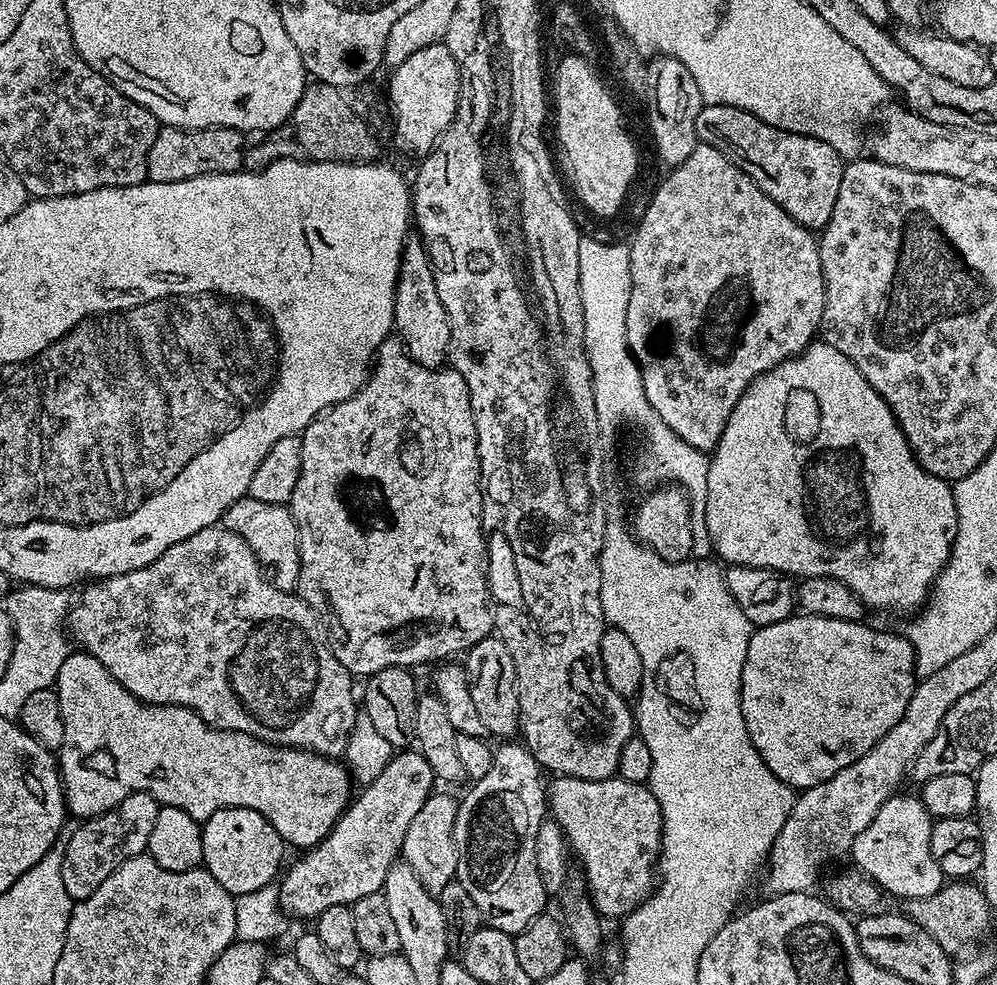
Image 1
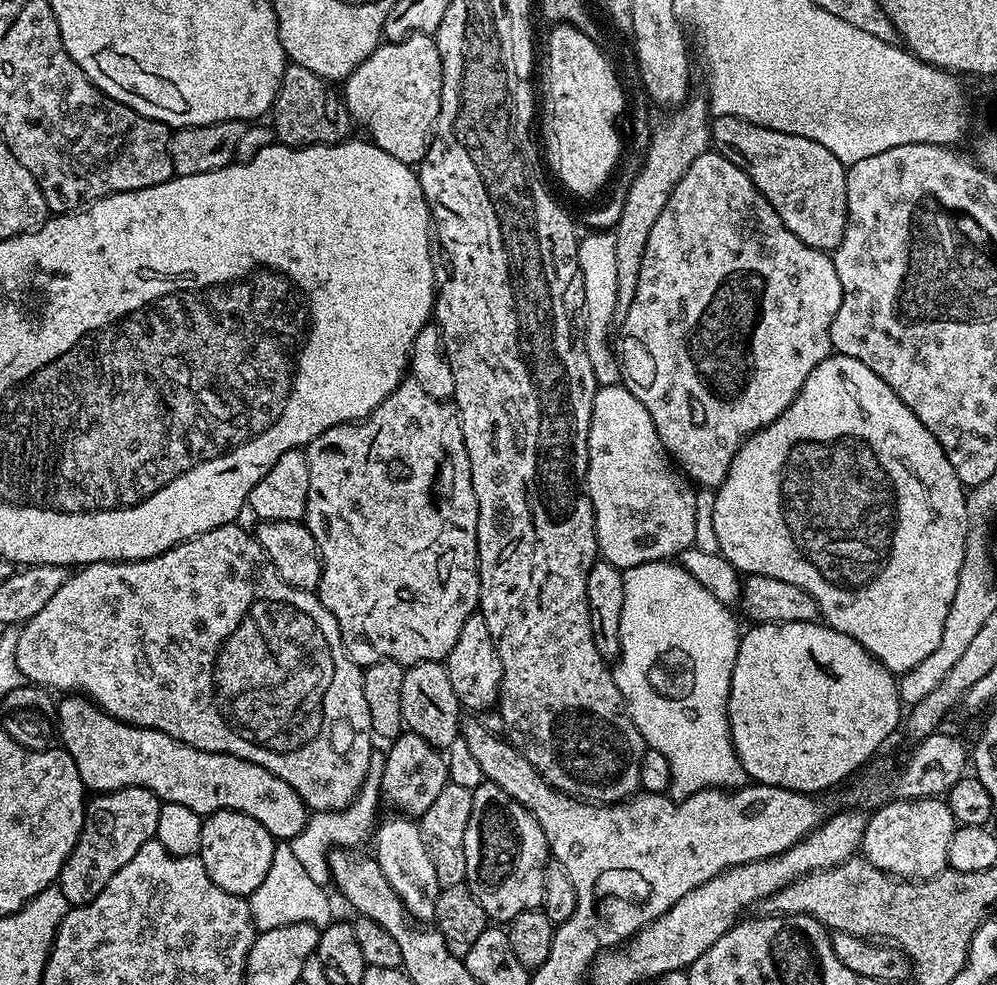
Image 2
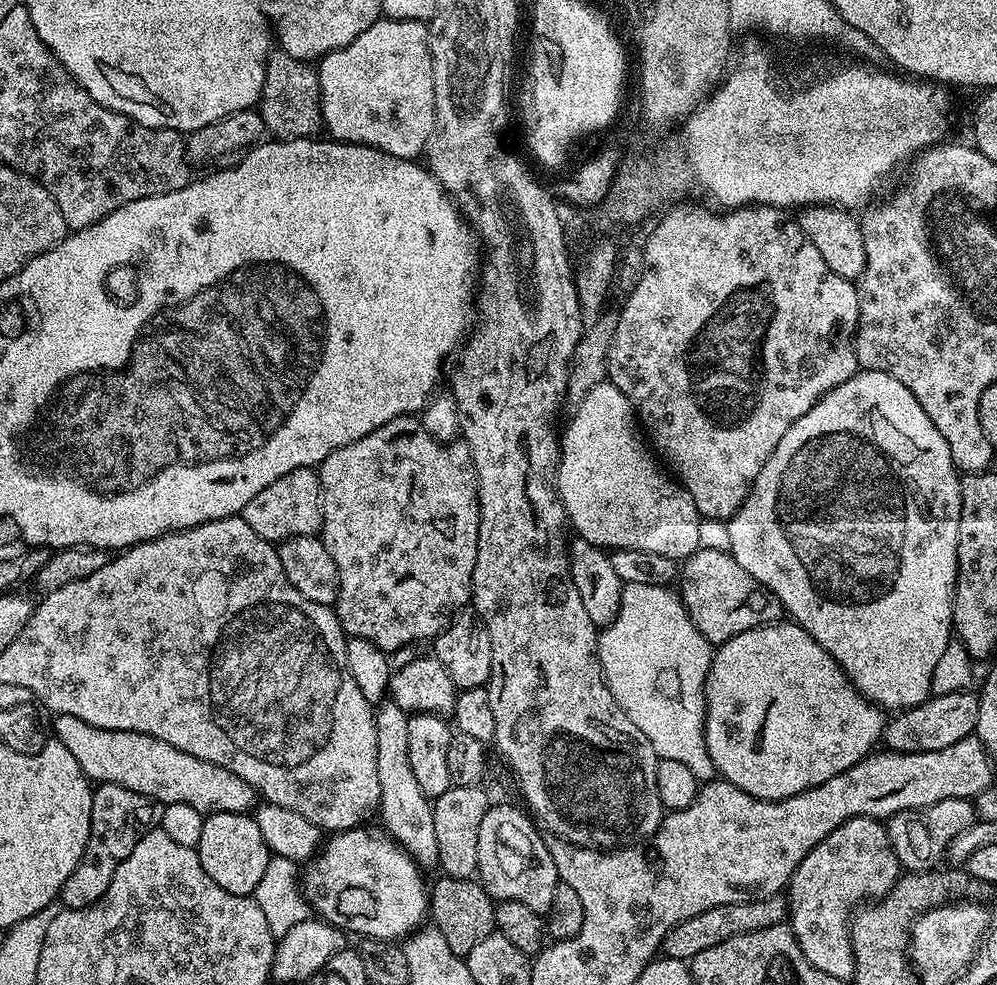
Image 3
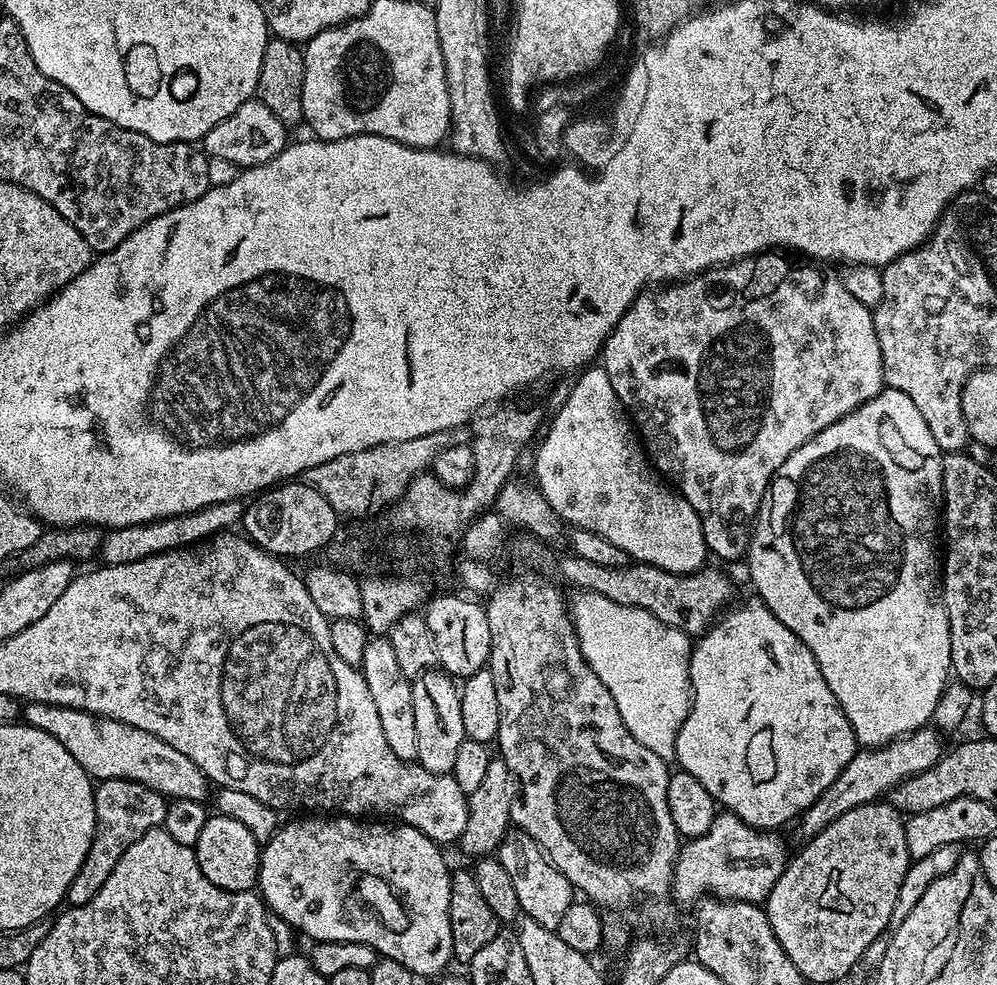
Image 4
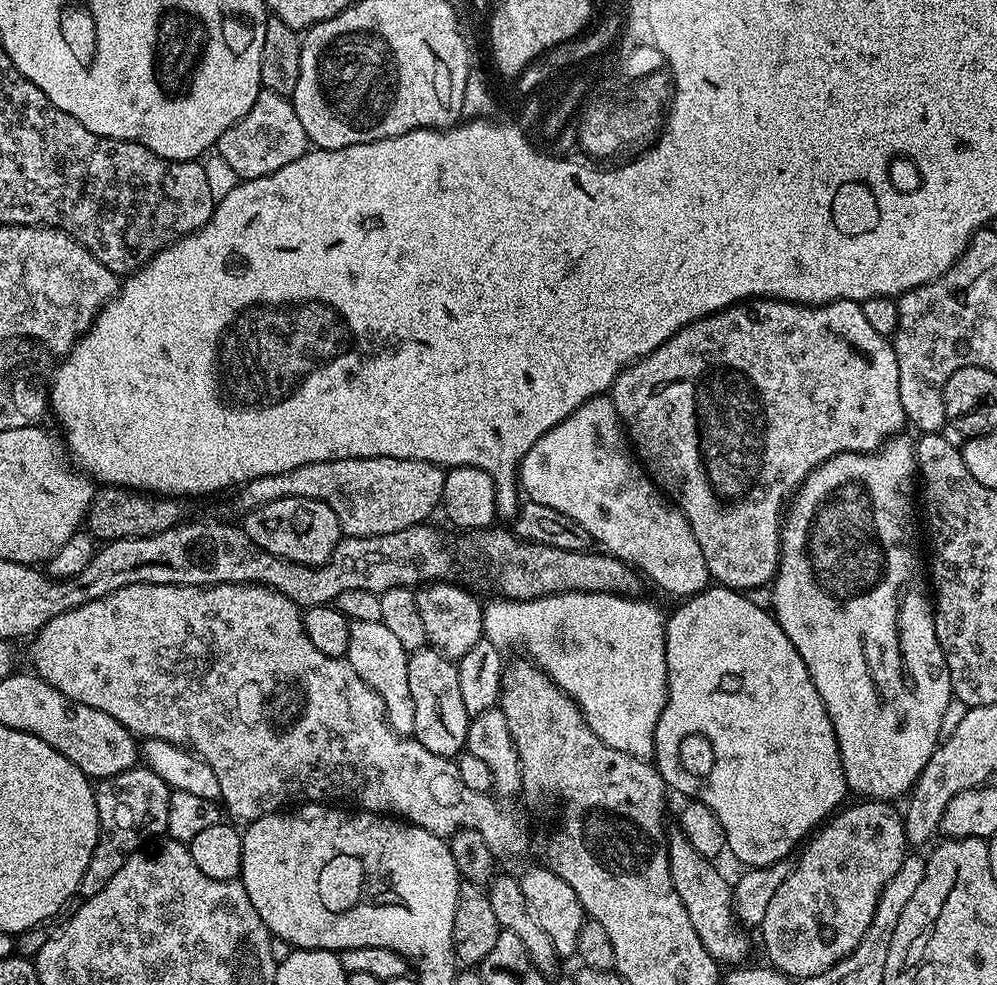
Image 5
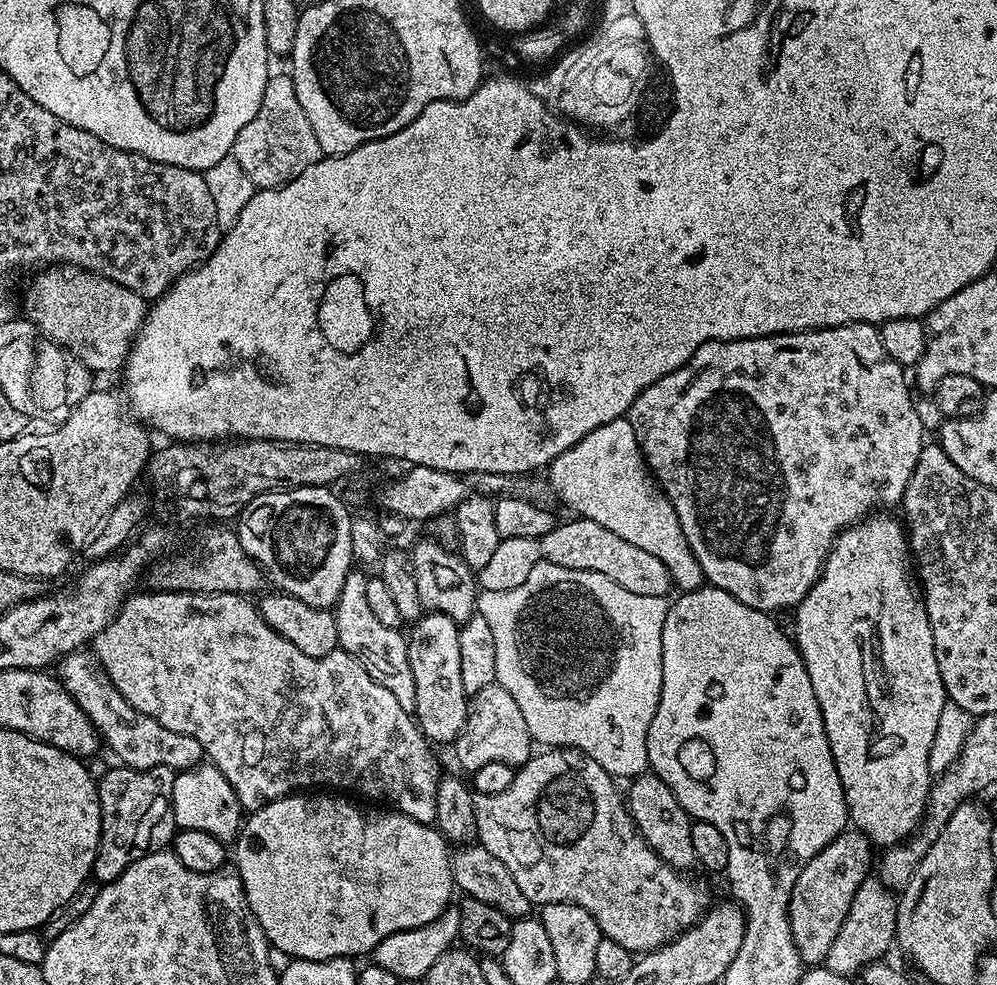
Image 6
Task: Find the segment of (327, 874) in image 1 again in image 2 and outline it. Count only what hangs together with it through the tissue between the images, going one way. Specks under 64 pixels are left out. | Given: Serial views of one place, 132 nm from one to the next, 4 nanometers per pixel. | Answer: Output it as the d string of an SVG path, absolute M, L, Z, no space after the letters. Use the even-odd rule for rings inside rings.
M409 730L401 732L387 748L388 756L383 757L384 773L380 779L383 799L387 803L389 800L396 807L393 809L397 813L409 818L419 818L426 810L430 810L434 798L438 798L438 794L442 794L442 790L450 782L445 753Z

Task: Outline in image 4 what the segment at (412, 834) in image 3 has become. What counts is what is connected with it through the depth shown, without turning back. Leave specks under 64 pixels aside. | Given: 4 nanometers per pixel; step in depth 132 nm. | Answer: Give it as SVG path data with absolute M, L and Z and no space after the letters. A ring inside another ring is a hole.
M376 634L369 639L359 669L364 674L370 698L374 698L374 706L378 709L378 718L382 722L382 734L386 737L390 750L394 750L398 758L415 761L418 754L418 738L414 726L412 680L406 674L402 674L402 666L398 666L394 646L387 635Z

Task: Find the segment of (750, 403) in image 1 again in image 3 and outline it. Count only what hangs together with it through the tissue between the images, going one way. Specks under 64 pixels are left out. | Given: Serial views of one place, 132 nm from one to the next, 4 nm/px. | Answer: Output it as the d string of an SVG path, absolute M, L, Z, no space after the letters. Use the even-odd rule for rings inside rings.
M857 370L846 382L830 389L817 404L810 410L806 410L806 414L802 414L802 418L798 418L798 422L794 422L794 426L790 426L790 430L786 430L786 434L782 434L782 442L778 442L778 446L774 446L774 454L770 454L766 466L762 466L758 478L752 483L752 491L748 493L748 497L744 499L740 509L732 515L731 520L727 521L729 544L727 547L738 562L738 566L742 566L742 570L746 570L746 574L750 574L750 578L754 578L762 586L766 586L766 590L773 592L784 603L785 613L800 627L806 629L810 638L814 638L814 642L818 642L818 646L822 646L834 657L840 669L852 681L852 685L873 704L880 705L881 709L907 710L916 708L922 701L927 700L932 691L934 666L938 666L938 658L942 658L942 650L946 650L946 646L953 639L952 607L956 601L956 575L958 574L958 522L962 514L960 477L961 473L950 458L950 446L946 446L946 438L942 438L942 434L938 434L938 426L934 426L934 422L930 422L926 410L922 410L922 406L918 406L918 398L914 398L914 394L910 394L910 390L906 390L906 386L902 386L902 382L898 382L898 378L890 378L890 374Z

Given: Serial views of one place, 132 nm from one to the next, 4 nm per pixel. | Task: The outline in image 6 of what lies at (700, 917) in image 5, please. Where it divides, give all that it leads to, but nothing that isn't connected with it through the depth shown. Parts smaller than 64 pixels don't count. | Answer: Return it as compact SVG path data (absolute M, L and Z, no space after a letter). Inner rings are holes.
M651 770L635 777L629 784L632 785L628 788L628 796L626 792L628 814L650 850L654 850L654 854L658 854L658 858L662 858L671 868L695 869L698 861L694 854L694 838L690 838L694 821L682 806L682 802L674 798L674 790L670 790L670 786L666 786L666 782L662 782L662 778L658 778Z

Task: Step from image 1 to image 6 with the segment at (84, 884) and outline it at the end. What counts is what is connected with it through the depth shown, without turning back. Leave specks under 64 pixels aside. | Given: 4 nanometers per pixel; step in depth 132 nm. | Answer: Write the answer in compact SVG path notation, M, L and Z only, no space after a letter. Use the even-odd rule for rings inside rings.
M115 766L98 780L100 799L100 845L94 858L92 876L101 885L119 878L138 858L165 851L178 829L172 795L176 773L166 766L150 770Z

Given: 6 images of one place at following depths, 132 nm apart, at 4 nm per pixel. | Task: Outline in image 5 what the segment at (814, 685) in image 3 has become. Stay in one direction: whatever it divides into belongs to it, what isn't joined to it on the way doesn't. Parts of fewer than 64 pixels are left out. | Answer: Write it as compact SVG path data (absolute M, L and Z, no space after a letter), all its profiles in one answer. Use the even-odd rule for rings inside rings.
M709 586L703 592L687 597L681 603L684 605L673 616L667 617L664 645L668 667L668 700L664 703L656 727L654 763L671 791L673 788L674 791L688 796L684 798L689 801L705 804L710 806L710 810L714 810L718 822L722 822L722 830L726 830L729 853L733 852L748 868L765 868L777 864L780 860L789 859L793 855L791 852L797 851L796 843L800 839L803 841L813 830L819 829L845 803L844 795L849 795L850 789L842 770L834 726L810 678L810 670L806 670L806 662L802 662L802 654L798 654L794 642L786 638L782 626L771 611L767 607L759 608L754 601L747 600L744 596L747 595L743 591L734 588Z

